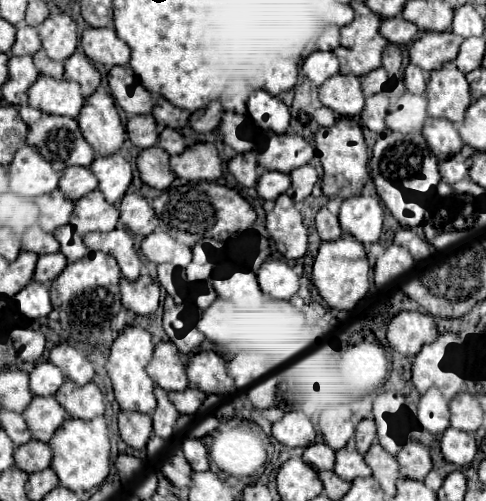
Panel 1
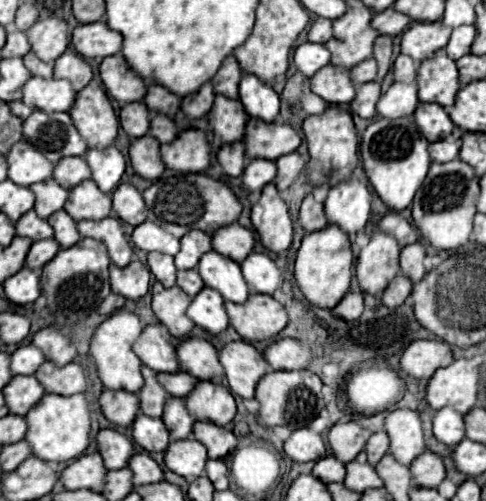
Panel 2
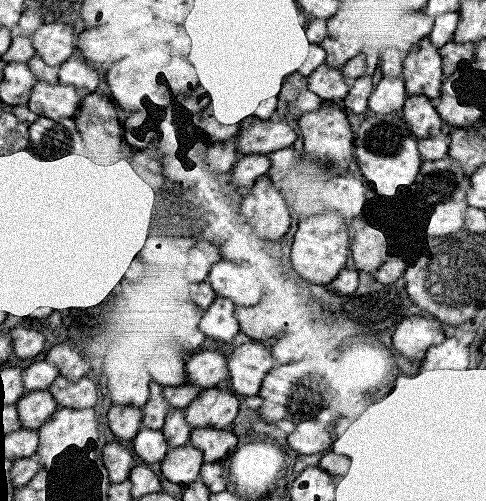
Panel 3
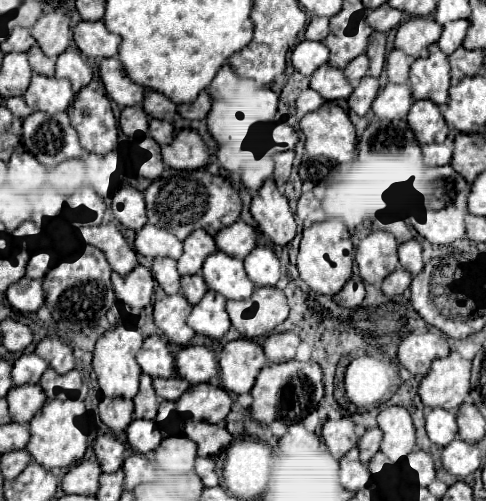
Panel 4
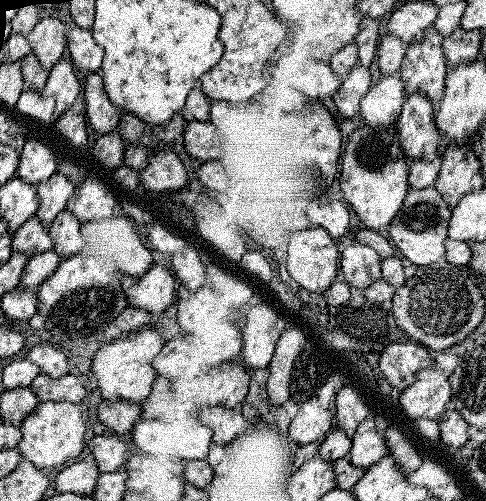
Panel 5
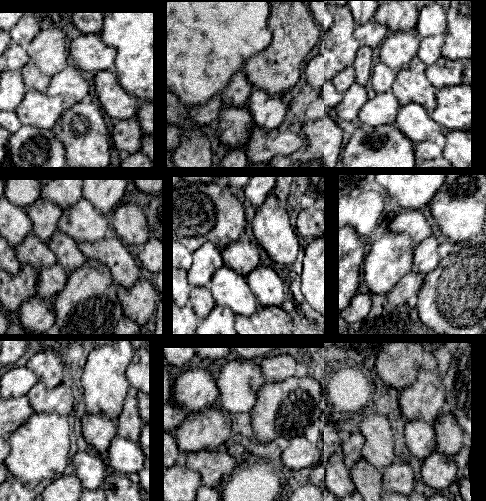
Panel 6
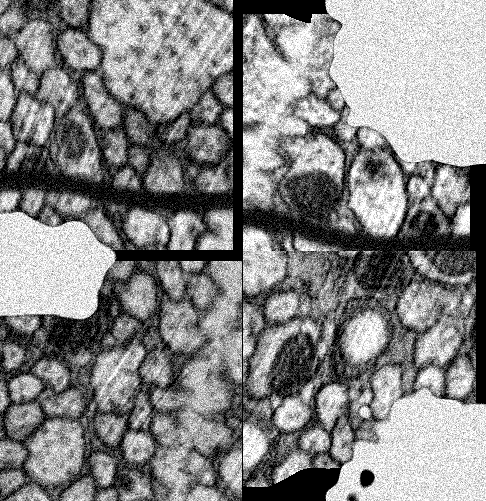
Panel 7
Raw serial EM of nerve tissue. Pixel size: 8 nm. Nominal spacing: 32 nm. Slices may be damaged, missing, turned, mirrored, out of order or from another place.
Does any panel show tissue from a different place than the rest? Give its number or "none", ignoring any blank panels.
none

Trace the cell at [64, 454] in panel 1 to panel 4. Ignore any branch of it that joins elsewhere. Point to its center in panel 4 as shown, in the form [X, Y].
[60, 434]

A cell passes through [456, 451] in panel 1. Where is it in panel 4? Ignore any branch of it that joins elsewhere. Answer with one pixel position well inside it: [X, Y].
[461, 458]

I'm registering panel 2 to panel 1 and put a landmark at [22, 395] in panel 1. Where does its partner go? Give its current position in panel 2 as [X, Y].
[3, 374]

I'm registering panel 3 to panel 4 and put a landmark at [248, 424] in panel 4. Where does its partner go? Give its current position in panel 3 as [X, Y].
[255, 425]

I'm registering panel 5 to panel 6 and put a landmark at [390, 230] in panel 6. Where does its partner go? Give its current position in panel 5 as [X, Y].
[357, 241]

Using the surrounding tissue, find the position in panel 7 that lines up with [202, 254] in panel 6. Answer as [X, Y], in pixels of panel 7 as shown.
[179, 220]

